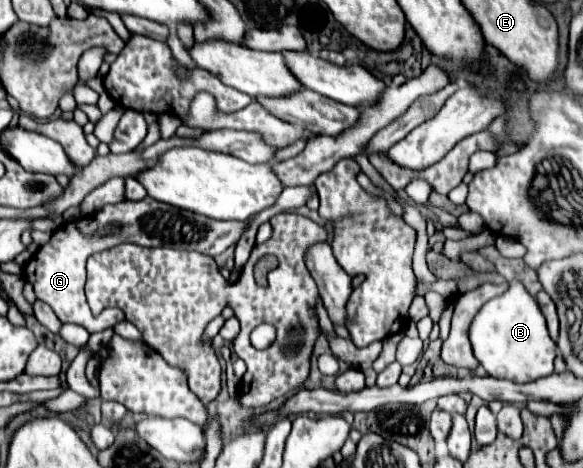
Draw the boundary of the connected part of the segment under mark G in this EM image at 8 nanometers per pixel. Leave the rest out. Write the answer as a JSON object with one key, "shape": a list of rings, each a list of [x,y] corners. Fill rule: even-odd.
{"shape":[[[145,196],[139,202],[123,200],[117,204],[107,204],[105,208],[79,218],[65,222],[63,228],[57,228],[51,240],[41,246],[31,262],[25,266],[25,276],[35,286],[39,300],[47,302],[57,318],[65,324],[79,324],[87,332],[101,332],[113,328],[117,322],[125,320],[119,308],[105,308],[99,314],[93,314],[85,298],[85,262],[91,254],[113,248],[123,242],[133,242],[147,248],[175,248],[187,252],[201,252],[211,258],[225,252],[229,246],[237,244],[241,234],[249,228],[249,220],[213,220],[189,210],[181,210]]]}

